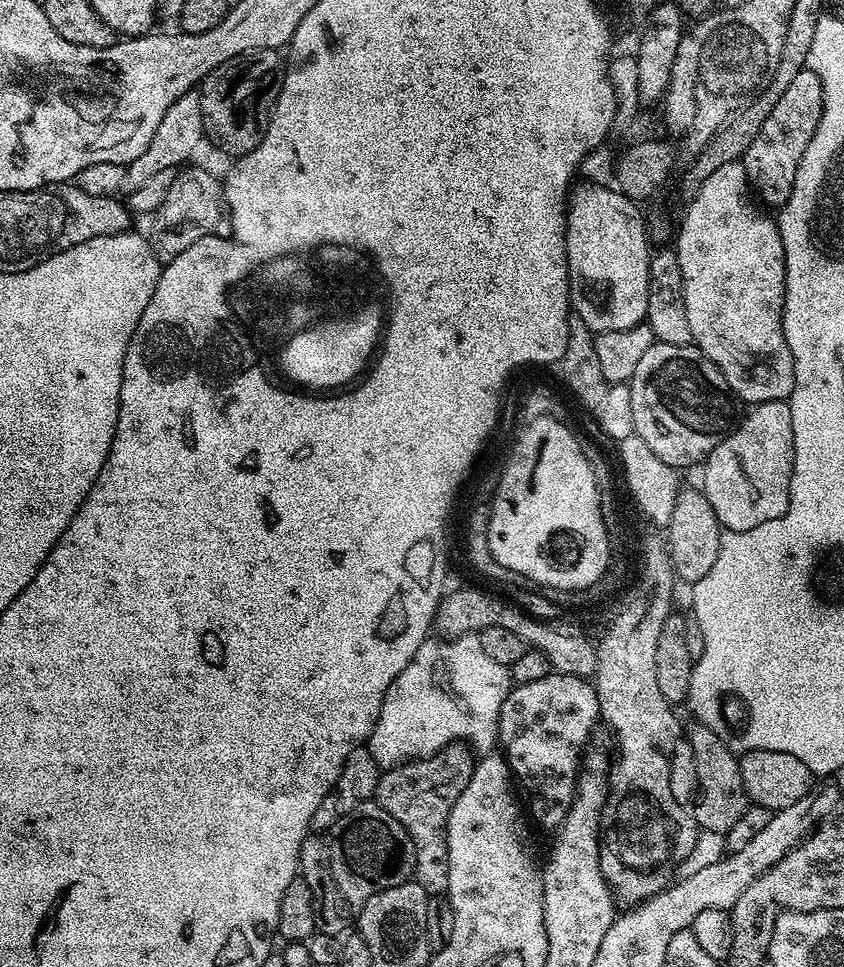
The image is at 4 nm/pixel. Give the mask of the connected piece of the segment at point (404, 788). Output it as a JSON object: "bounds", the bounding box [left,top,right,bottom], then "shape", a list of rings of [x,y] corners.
{"bounds":[375,746,474,894],"shape":[[[449,746],[433,756],[410,760],[406,764],[399,764],[397,768],[381,771],[380,781],[376,787],[375,803],[383,806],[386,814],[390,814],[400,823],[414,842],[416,847],[414,880],[429,894],[444,894],[448,890],[448,816],[472,777],[474,760],[473,757],[468,757],[467,751],[469,752],[469,749],[464,746]]]}

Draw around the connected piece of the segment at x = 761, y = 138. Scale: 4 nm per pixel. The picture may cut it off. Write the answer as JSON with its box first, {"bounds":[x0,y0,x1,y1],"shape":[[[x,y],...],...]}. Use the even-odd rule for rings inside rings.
{"bounds":[743,70,822,210],"shape":[[[803,70],[790,82],[790,87],[778,98],[774,110],[770,110],[770,118],[758,130],[758,138],[750,142],[750,150],[746,150],[743,158],[749,189],[756,192],[773,210],[783,208],[794,190],[794,178],[798,174],[798,166],[802,162],[802,154],[806,154],[806,146],[810,146],[810,138],[814,138],[814,130],[818,130],[818,122],[822,118],[822,82],[818,74]]]}

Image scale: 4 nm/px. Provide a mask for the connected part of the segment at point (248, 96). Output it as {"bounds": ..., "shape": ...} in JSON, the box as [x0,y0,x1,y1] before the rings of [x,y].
{"bounds":[198,48,286,157],"shape":[[[255,48],[243,52],[210,70],[198,85],[204,135],[222,151],[233,152],[233,157],[248,155],[249,146],[259,144],[264,136],[286,71],[285,57],[283,60],[280,55],[275,48]]]}

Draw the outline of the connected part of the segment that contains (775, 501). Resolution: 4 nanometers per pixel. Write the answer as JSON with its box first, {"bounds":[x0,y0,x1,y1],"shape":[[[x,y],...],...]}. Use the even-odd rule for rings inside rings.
{"bounds":[703,400,792,532],"shape":[[[783,400],[757,404],[744,421],[703,461],[704,497],[714,506],[721,529],[729,532],[754,530],[764,520],[782,518],[790,495],[792,451],[792,406]]]}

